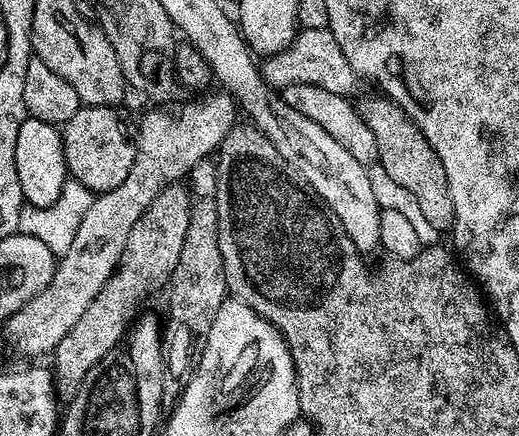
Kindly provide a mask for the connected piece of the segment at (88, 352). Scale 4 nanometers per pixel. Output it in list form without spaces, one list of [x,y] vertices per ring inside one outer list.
[[[183,184],[169,185],[156,196],[153,204],[145,208],[141,220],[133,224],[133,232],[129,232],[129,244],[125,244],[125,252],[111,273],[111,278],[101,292],[97,292],[93,304],[85,308],[81,320],[77,320],[77,324],[73,324],[73,328],[61,336],[61,344],[57,344],[53,351],[53,373],[58,393],[64,399],[74,398],[89,368],[112,353],[118,342],[120,345],[124,341],[125,331],[136,317],[135,308],[139,300],[150,290],[163,290],[170,283],[181,248],[184,247],[185,232],[188,231],[191,198],[190,189]]]

